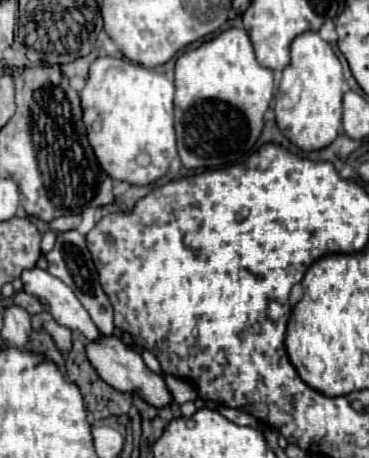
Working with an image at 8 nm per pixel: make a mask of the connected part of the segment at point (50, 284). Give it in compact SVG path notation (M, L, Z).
M37 266L33 270L25 270L21 274L21 282L23 282L23 290L39 298L45 310L61 326L81 332L87 338L87 342L97 342L99 338L103 338L101 330L93 324L87 310L75 298L73 290L63 282L59 282L55 276L51 276L47 270L41 270Z

